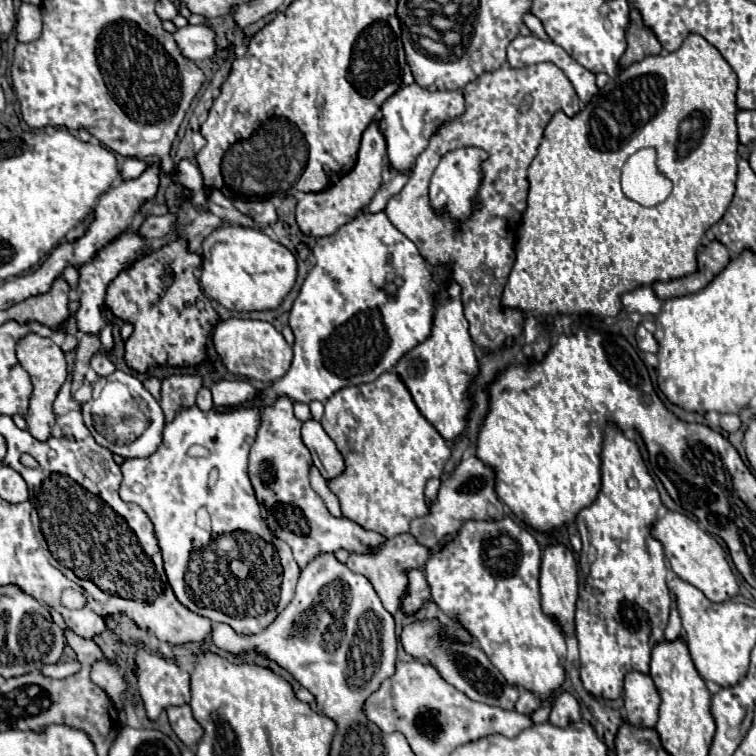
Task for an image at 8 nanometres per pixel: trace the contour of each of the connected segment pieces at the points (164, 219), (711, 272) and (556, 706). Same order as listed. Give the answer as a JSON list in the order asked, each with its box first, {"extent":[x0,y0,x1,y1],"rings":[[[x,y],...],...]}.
[{"extent":[137,214,175,238],"rings":[[[165,214],[165,216],[145,216],[145,220],[139,224],[137,232],[143,238],[161,238],[173,226],[175,226],[175,216],[173,214]]]},{"extent":[651,240,733,300],"rings":[[[713,240],[709,246],[703,248],[697,260],[699,260],[697,272],[677,278],[677,280],[669,280],[669,282],[655,282],[651,288],[655,290],[657,298],[667,300],[673,296],[685,296],[685,294],[699,292],[733,260],[733,256],[719,240]]]},{"extent":[549,692,581,728],"rings":[[[559,692],[555,696],[549,722],[553,726],[567,728],[571,722],[579,722],[579,720],[581,720],[581,708],[579,708],[577,698],[573,694],[569,694],[569,692]]]}]

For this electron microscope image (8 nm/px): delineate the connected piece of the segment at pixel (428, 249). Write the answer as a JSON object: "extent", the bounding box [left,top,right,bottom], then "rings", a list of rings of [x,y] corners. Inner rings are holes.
{"extent":[385,62,579,354],"rings":[[[549,62],[533,64],[533,66],[527,66],[521,70],[515,70],[515,68],[509,68],[507,64],[503,64],[499,70],[487,72],[483,76],[479,76],[477,80],[469,82],[461,90],[461,94],[465,96],[465,112],[457,120],[439,128],[439,132],[431,138],[427,150],[417,158],[415,168],[409,174],[409,182],[397,196],[393,196],[389,200],[385,212],[387,212],[387,218],[391,220],[391,224],[399,232],[403,232],[409,240],[415,242],[421,256],[433,268],[433,274],[437,276],[441,286],[447,280],[457,282],[461,286],[461,302],[465,308],[465,316],[469,320],[471,340],[477,344],[481,354],[491,354],[495,350],[501,350],[507,338],[515,340],[521,334],[523,322],[525,322],[525,316],[519,310],[503,310],[501,308],[501,292],[503,292],[503,286],[511,272],[511,266],[515,262],[515,248],[513,248],[515,236],[517,236],[515,232],[521,224],[521,216],[527,206],[527,188],[529,188],[527,168],[529,168],[533,156],[537,154],[537,144],[541,142],[543,130],[545,130],[547,122],[551,120],[551,116],[559,110],[569,117],[576,115],[579,112],[579,96],[575,94],[569,78],[555,64],[549,64]],[[461,146],[483,148],[489,154],[489,158],[483,164],[483,182],[479,188],[479,204],[481,206],[473,212],[473,216],[467,222],[457,224],[447,214],[437,216],[433,212],[433,208],[429,204],[429,178],[431,178],[433,170],[437,168],[441,156],[445,152],[451,152]]]}

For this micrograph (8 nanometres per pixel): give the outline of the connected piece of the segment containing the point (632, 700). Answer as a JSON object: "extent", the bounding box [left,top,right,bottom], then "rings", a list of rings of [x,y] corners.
{"extent":[625,672,661,728],"rings":[[[629,672],[625,676],[625,710],[631,724],[653,728],[657,722],[659,704],[661,696],[649,674]]]}

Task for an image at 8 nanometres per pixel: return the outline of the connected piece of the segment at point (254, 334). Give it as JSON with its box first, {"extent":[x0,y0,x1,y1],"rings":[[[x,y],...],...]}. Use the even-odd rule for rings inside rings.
{"extent":[213,318,292,382],"rings":[[[227,318],[217,324],[213,334],[213,344],[227,370],[235,376],[247,376],[259,382],[279,380],[291,366],[292,346],[289,346],[281,332],[277,332],[269,322],[251,318]]]}

